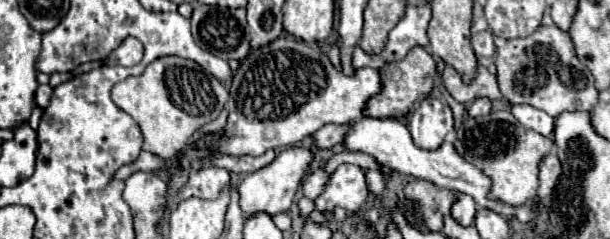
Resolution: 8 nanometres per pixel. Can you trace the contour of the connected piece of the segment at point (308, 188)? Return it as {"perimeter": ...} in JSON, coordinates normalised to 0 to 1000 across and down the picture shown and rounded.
{"perimeter":[[[518,707],[515,724],[508,724],[498,757],[495,757],[495,808],[498,824],[505,833],[518,833],[528,799],[531,799],[531,774],[538,757],[538,724],[531,707]]]}

